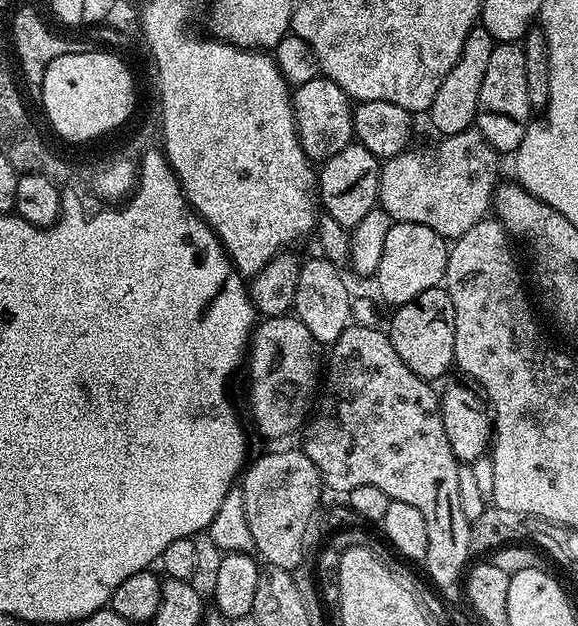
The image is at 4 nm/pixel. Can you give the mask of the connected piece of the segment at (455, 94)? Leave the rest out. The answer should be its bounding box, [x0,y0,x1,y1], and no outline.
[428,23,495,137]

